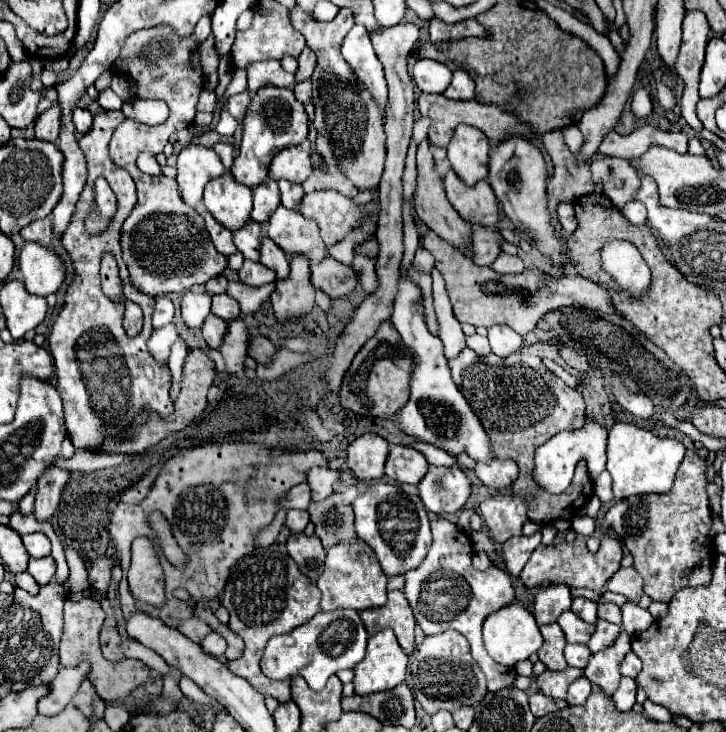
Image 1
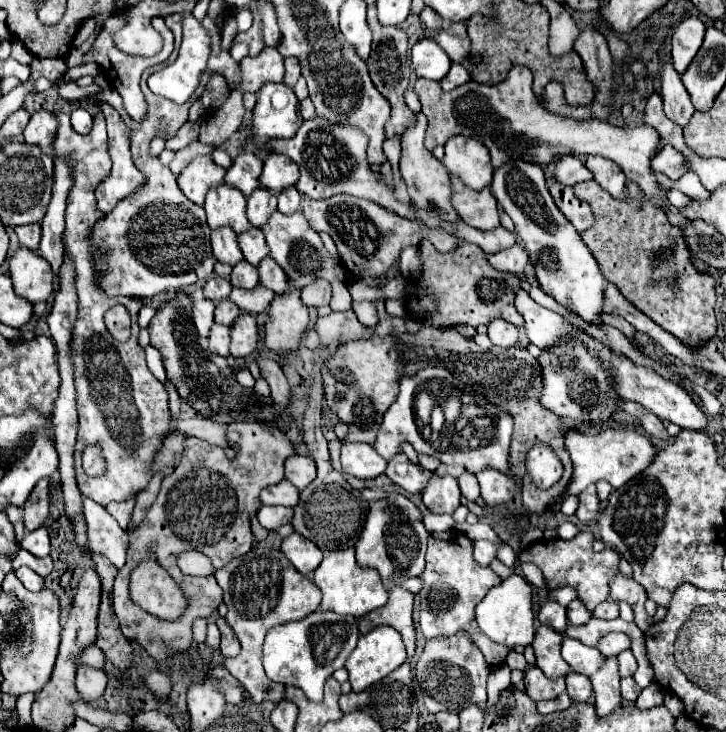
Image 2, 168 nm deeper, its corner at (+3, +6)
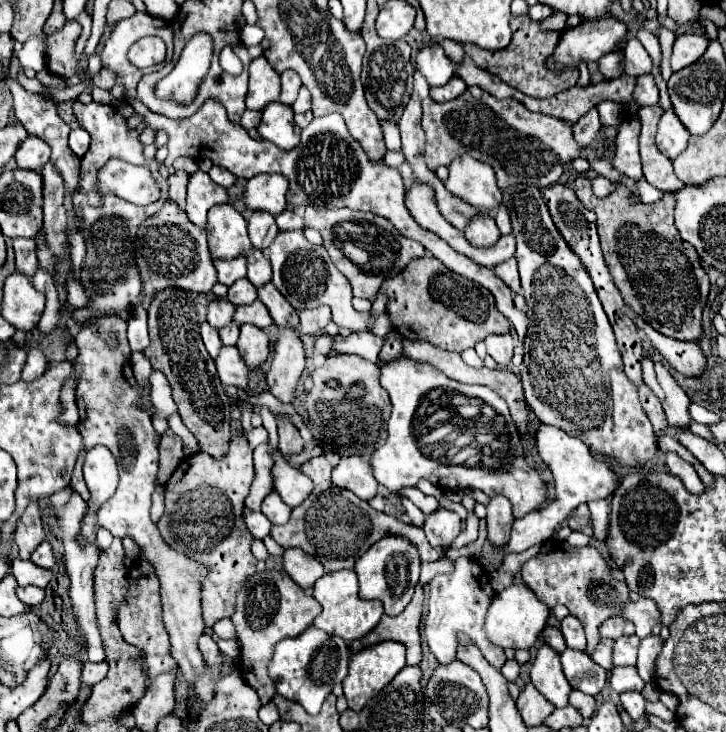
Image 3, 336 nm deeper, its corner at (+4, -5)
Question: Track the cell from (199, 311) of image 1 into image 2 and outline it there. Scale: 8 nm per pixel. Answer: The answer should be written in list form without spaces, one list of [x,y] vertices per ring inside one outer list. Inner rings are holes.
[[[205,297],[193,299],[193,323],[201,337],[209,335],[209,329],[213,325],[213,311],[215,311],[213,301],[207,301]]]

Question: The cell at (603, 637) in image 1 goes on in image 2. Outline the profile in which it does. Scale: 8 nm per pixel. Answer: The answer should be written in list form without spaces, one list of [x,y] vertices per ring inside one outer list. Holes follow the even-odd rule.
[[[607,633],[607,635],[603,635],[603,637],[599,639],[597,649],[599,649],[605,657],[609,657],[609,655],[619,655],[621,651],[629,649],[629,645],[631,645],[631,641],[629,641],[629,637],[627,637],[625,633]]]

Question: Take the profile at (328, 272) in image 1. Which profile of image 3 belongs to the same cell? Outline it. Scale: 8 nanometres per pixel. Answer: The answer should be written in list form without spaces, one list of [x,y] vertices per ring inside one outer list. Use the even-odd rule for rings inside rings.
[[[320,306],[314,310],[304,310],[304,312],[300,312],[300,334],[316,336],[316,334],[324,332],[328,322],[330,322],[330,308]]]

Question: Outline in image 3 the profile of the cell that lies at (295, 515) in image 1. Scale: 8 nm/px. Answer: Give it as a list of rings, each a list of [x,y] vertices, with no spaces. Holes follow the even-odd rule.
[[[244,508],[244,524],[252,532],[252,536],[260,538],[260,540],[264,536],[268,536],[270,528],[272,528],[270,520],[262,512],[254,512],[254,510],[248,510],[248,508]]]

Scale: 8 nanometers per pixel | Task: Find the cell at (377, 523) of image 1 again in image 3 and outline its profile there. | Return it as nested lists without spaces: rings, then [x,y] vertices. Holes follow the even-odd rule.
[[[394,536],[382,538],[362,558],[356,560],[354,572],[358,574],[360,582],[360,596],[364,600],[380,600],[388,616],[398,616],[412,600],[420,576],[418,550],[404,538],[394,538]]]

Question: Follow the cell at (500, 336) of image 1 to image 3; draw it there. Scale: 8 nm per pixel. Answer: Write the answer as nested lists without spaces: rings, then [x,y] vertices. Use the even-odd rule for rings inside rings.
[[[500,334],[500,336],[486,336],[484,338],[488,354],[496,360],[498,366],[508,366],[512,360],[512,350],[514,350],[514,338],[510,334]]]

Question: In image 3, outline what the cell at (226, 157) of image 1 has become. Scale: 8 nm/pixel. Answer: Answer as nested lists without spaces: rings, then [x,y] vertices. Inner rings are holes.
[[[212,166],[212,170],[210,170],[208,174],[210,174],[210,178],[212,178],[214,182],[218,182],[218,184],[220,184],[220,186],[224,186],[224,188],[230,188],[230,186],[234,186],[234,182],[236,182],[236,176],[234,176],[232,172],[228,172],[226,168]]]

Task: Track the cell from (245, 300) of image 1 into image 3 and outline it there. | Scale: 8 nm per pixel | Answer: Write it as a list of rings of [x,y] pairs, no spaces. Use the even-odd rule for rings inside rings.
[[[254,300],[254,302],[248,304],[248,306],[238,306],[238,308],[236,308],[234,322],[236,322],[236,324],[250,322],[250,324],[254,324],[254,326],[266,330],[268,326],[272,326],[272,316],[270,316],[268,308],[266,308],[260,300]]]

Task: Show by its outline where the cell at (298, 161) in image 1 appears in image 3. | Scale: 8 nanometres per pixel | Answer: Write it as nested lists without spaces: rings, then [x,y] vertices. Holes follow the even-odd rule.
[[[258,174],[248,180],[244,190],[244,204],[252,212],[264,210],[276,216],[286,208],[288,180],[280,174]]]

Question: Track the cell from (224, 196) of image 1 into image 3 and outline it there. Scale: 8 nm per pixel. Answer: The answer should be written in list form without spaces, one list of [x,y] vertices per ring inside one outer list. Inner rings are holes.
[[[230,204],[210,208],[206,232],[212,260],[236,258],[252,248],[246,232],[246,220]]]

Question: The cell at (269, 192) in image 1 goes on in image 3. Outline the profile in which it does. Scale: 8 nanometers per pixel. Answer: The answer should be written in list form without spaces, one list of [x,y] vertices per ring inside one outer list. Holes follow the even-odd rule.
[[[254,212],[248,220],[248,236],[252,240],[252,246],[262,252],[274,242],[278,232],[280,230],[274,222],[274,216],[268,212]]]

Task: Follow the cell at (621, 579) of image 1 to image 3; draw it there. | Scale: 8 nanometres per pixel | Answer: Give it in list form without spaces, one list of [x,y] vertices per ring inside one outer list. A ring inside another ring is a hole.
[[[640,598],[638,602],[628,602],[624,606],[624,618],[634,622],[638,638],[650,636],[652,628],[656,624],[660,624],[660,620],[662,620],[662,616],[658,612],[658,606],[648,598]]]

